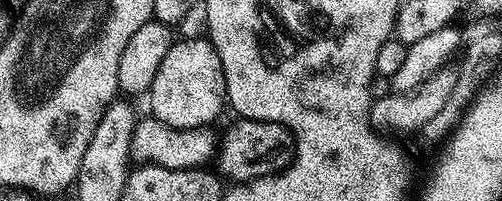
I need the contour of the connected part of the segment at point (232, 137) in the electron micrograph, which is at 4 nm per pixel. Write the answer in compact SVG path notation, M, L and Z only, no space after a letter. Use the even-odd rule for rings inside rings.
M238 118L236 122L226 129L225 135L223 131L215 150L215 163L217 161L218 167L216 170L226 180L229 178L230 184L250 183L251 180L264 175L284 171L293 162L295 154L293 135L281 123L242 118Z

